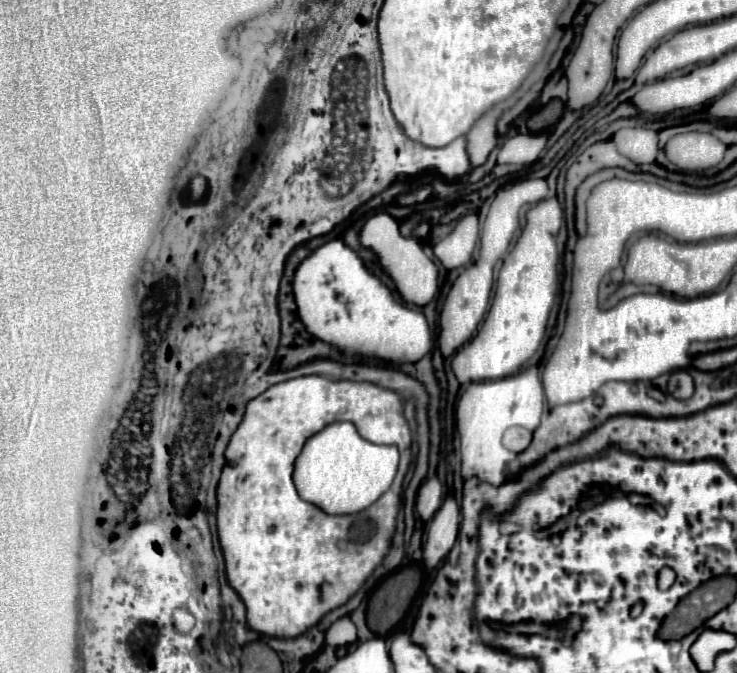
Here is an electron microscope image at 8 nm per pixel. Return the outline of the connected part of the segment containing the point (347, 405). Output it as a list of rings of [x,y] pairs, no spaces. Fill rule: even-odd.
[[[301,376],[281,384],[271,386],[261,396],[247,404],[247,412],[237,432],[231,436],[231,442],[225,450],[225,466],[217,486],[217,530],[225,556],[225,570],[229,584],[241,596],[247,608],[247,628],[275,636],[275,638],[293,638],[305,634],[315,626],[327,612],[343,606],[367,580],[367,576],[381,564],[385,558],[391,536],[395,532],[395,518],[399,512],[399,494],[405,472],[411,462],[411,432],[403,416],[403,402],[397,392],[385,390],[371,382],[351,382],[339,380],[333,382],[325,376]],[[333,422],[351,422],[355,424],[361,438],[373,444],[395,444],[401,452],[401,462],[393,486],[385,492],[373,506],[351,516],[331,516],[325,514],[311,502],[305,502],[293,484],[295,460],[301,454],[305,442],[321,432],[327,424]],[[369,520],[375,524],[375,532],[365,542],[351,542],[351,526],[355,522]]]

